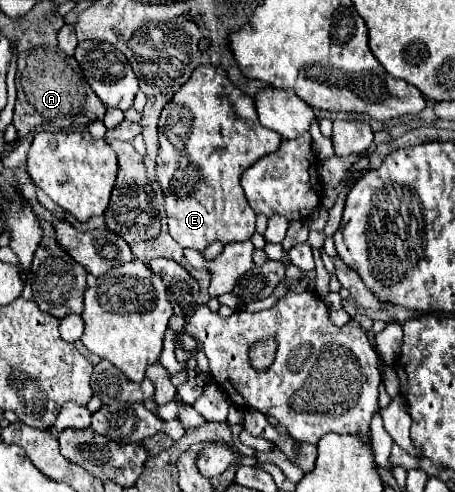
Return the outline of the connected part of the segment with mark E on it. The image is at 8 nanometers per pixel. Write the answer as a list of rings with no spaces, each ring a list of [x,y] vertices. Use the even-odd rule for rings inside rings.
[[[199,66],[191,78],[173,94],[165,104],[159,118],[159,156],[155,178],[161,186],[169,234],[183,248],[203,252],[209,244],[221,242],[243,242],[249,240],[255,232],[255,212],[249,208],[243,188],[239,184],[241,174],[253,166],[265,154],[271,154],[279,148],[281,136],[273,130],[267,130],[255,120],[253,98],[243,94],[229,78],[223,68]]]

